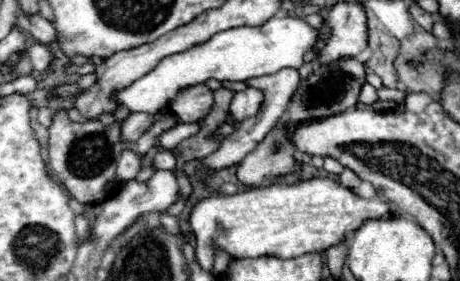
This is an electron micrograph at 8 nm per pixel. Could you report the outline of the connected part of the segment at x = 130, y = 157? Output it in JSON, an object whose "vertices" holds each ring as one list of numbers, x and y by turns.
{"vertices":[[125,150,117,160,117,180,119,182,133,180,139,170,141,170,141,158,133,150]]}

